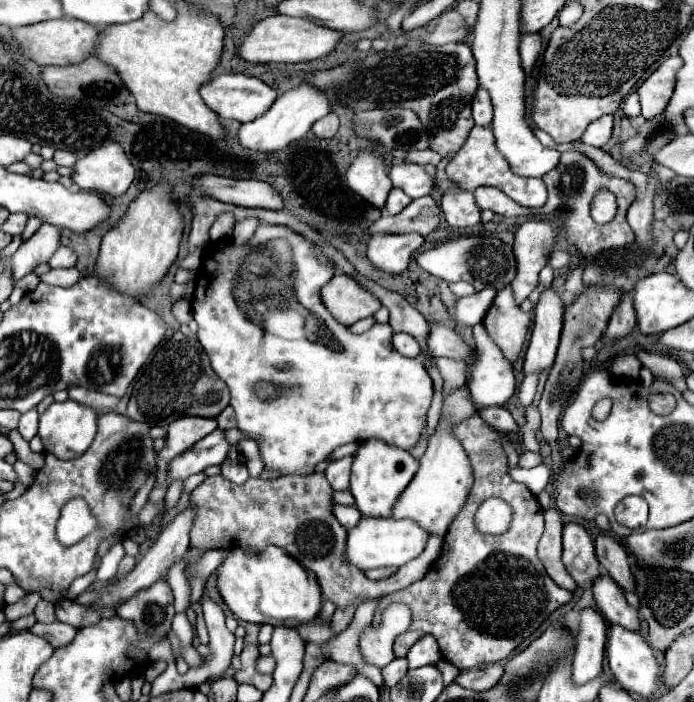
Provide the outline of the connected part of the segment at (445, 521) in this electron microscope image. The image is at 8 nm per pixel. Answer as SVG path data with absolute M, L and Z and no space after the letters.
M459 386L451 394L447 394L443 398L439 424L437 424L437 428L431 434L427 452L421 458L421 468L415 474L413 482L401 494L399 502L395 504L393 518L409 518L409 520L415 520L429 534L445 536L445 532L449 530L453 518L465 506L467 496L469 496L469 492L473 488L473 468L471 468L471 462L469 462L463 446L459 444L459 440L455 438L455 434L451 430L457 424L461 424L463 420L471 418L475 412L477 410L473 408L473 402L469 400L467 386Z

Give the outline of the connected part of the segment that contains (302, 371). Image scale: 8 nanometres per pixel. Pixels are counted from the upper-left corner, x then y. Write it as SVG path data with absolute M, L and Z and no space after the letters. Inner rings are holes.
M259 224L255 236L251 238L251 242L247 246L235 246L229 242L219 242L217 246L211 244L207 248L207 262L205 262L205 274L209 276L209 280L201 280L199 284L195 284L195 296L193 296L193 318L199 324L199 342L205 346L209 360L211 360L211 368L215 370L215 374L229 386L231 390L231 406L235 408L237 414L237 424L241 432L251 434L257 440L259 446L259 454L261 460L265 464L267 470L275 470L281 476L287 474L311 474L315 470L315 466L325 460L335 448L349 444L349 442L365 442L371 438L389 442L391 446L403 448L403 450L411 450L417 442L419 436L423 432L423 428L427 426L427 410L431 406L431 398L433 398L433 382L423 366L423 362L419 358L407 358L401 356L395 348L393 348L391 339L393 331L388 323L379 324L363 334L351 334L347 326L339 326L339 322L335 322L335 318L331 318L331 314L327 314L327 308L323 306L323 302L319 302L319 286L323 286L325 282L329 282L335 276L335 268L331 264L321 264L313 250L311 244L303 242L303 238L299 238L299 234L295 234L293 230L287 230L285 226L267 226L267 224ZM265 380L265 382L273 382L273 384L283 384L283 396L279 396L277 400L271 402L263 402L255 396L253 392L253 384Z

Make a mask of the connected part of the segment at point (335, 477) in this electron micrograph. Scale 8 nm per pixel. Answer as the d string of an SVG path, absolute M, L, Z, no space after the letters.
M345 456L341 460L333 460L327 470L325 476L329 480L329 484L333 486L333 490L345 490L349 486L349 474L351 474L351 456Z

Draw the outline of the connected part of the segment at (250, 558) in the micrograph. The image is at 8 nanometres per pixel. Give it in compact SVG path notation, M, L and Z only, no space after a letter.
M269 546L261 554L233 548L231 556L219 566L219 592L237 620L271 626L299 626L311 622L323 606L321 586L313 572L307 572L285 550Z

